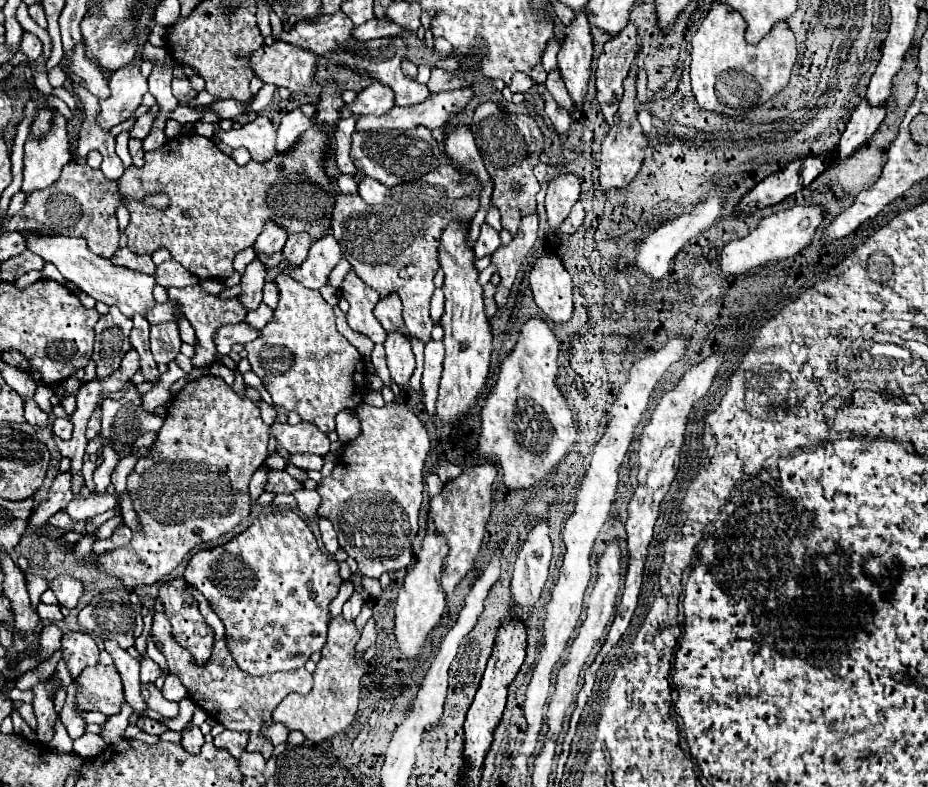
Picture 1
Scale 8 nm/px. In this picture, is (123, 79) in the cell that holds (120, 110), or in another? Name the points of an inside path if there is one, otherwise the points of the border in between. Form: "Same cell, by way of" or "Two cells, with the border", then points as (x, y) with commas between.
Same cell, by way of (123, 95)

